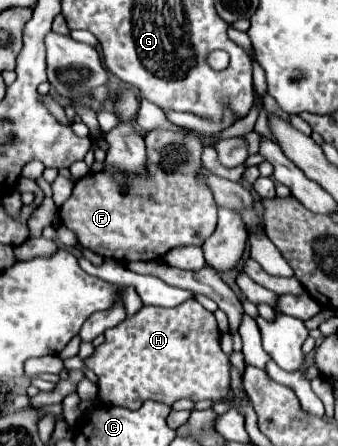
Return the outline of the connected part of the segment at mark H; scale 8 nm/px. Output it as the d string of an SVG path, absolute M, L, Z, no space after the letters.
M195 299L167 309L167 307L143 307L137 315L127 317L121 325L105 331L105 343L95 349L95 355L85 365L99 379L99 397L105 405L119 405L127 409L139 409L147 399L173 405L177 399L219 401L229 391L231 363L219 347L219 329L213 313L203 309Z

